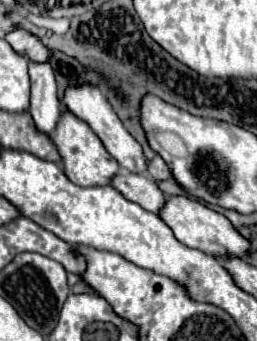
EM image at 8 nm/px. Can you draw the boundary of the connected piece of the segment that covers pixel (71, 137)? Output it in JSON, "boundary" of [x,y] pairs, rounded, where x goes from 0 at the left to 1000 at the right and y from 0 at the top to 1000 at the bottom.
{"boundary":[[[276,328],[237,334],[198,405],[245,463],[245,499],[276,534],[307,545],[416,545],[432,540],[440,516],[463,510],[463,481],[440,469],[440,457],[424,457],[385,399],[346,375],[346,364],[331,364]]]}

